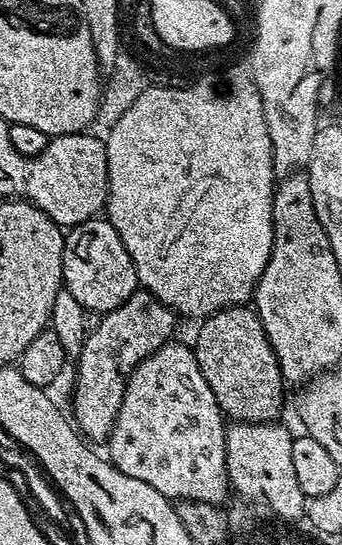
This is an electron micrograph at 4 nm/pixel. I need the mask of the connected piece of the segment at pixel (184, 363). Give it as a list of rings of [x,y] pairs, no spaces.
[[[168,341],[132,371],[121,399],[121,411],[117,411],[117,419],[105,442],[105,453],[111,464],[125,471],[125,475],[141,479],[141,483],[149,483],[149,487],[153,487],[153,491],[161,491],[161,495],[179,501],[222,506],[227,489],[232,488],[227,477],[225,451],[228,422],[213,395],[213,387],[205,383],[205,375],[201,375],[201,367],[197,367],[194,348],[190,344],[178,345],[177,341]]]

